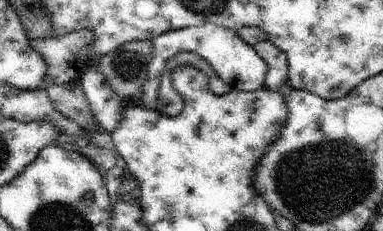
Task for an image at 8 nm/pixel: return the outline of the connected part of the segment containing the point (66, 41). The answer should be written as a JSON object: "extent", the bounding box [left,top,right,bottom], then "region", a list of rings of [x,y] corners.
{"extent":[29,28,94,90],"region":[[[90,28],[67,33],[61,38],[29,38],[30,46],[46,64],[43,85],[49,90],[53,85],[81,80],[84,69],[94,63],[90,51],[94,40],[94,32]]]}

